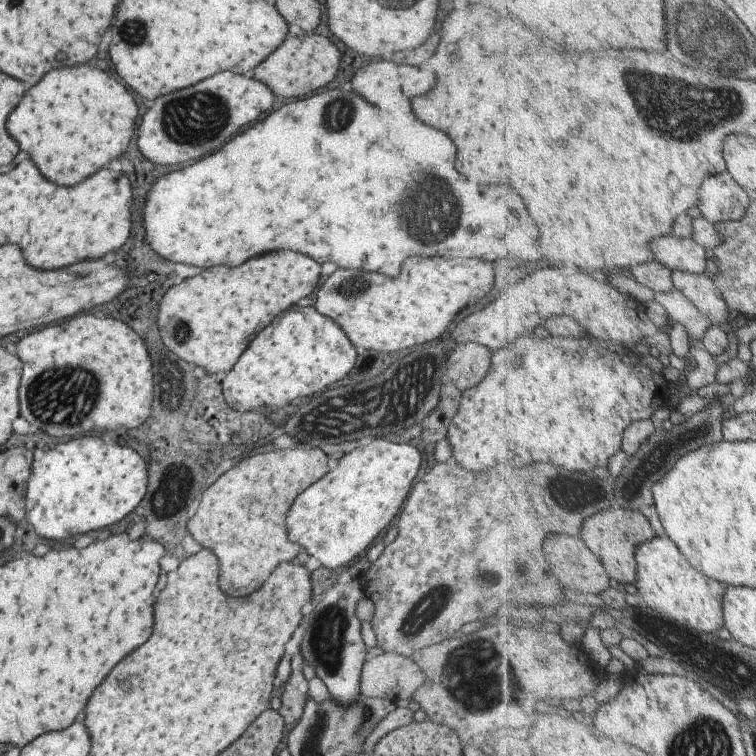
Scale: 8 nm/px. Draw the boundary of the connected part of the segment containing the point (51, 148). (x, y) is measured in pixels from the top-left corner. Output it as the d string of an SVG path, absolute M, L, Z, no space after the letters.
M71 66L57 68L47 72L39 84L29 88L17 108L7 118L7 134L17 142L19 150L23 150L35 168L57 186L73 186L83 178L91 176L99 168L103 168L113 156L119 156L127 150L131 136L135 132L137 108L129 92L121 82L111 78L107 72L101 72L91 66Z

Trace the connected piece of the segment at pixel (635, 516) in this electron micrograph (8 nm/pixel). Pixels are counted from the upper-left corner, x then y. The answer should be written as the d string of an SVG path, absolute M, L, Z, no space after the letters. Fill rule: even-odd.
M617 505L609 510L595 513L587 518L582 526L582 539L604 562L604 567L608 570L609 576L629 589L633 589L638 577L636 552L642 545L657 537L647 517L646 511L634 511L625 508L625 506Z

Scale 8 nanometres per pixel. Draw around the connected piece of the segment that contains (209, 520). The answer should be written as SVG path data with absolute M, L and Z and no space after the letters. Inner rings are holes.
M316 445L275 449L269 454L239 458L201 494L197 512L189 518L189 522L186 521L186 528L189 528L190 535L195 538L195 542L199 542L199 546L209 548L219 560L219 574L227 576L227 584L221 584L223 592L229 596L247 596L249 592L255 592L279 562L289 562L299 552L299 546L287 540L283 524L285 512L289 510L293 498L301 490L309 488L309 484L319 480L325 472L329 472L331 465L327 455Z

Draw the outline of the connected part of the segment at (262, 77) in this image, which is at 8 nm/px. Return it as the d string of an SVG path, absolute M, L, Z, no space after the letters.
M305 33L296 37L285 37L283 42L270 52L257 68L253 68L253 80L269 86L277 98L299 98L325 84L329 84L339 70L337 48L323 36Z

